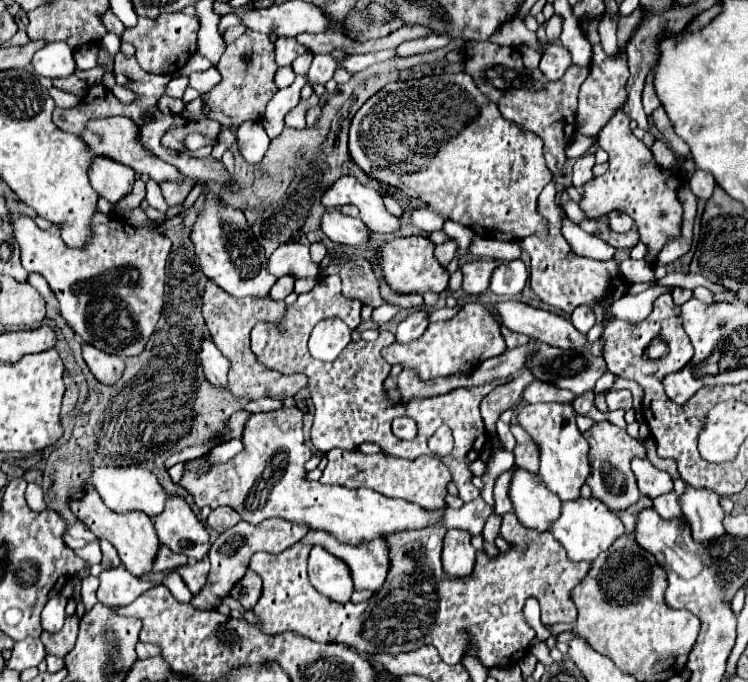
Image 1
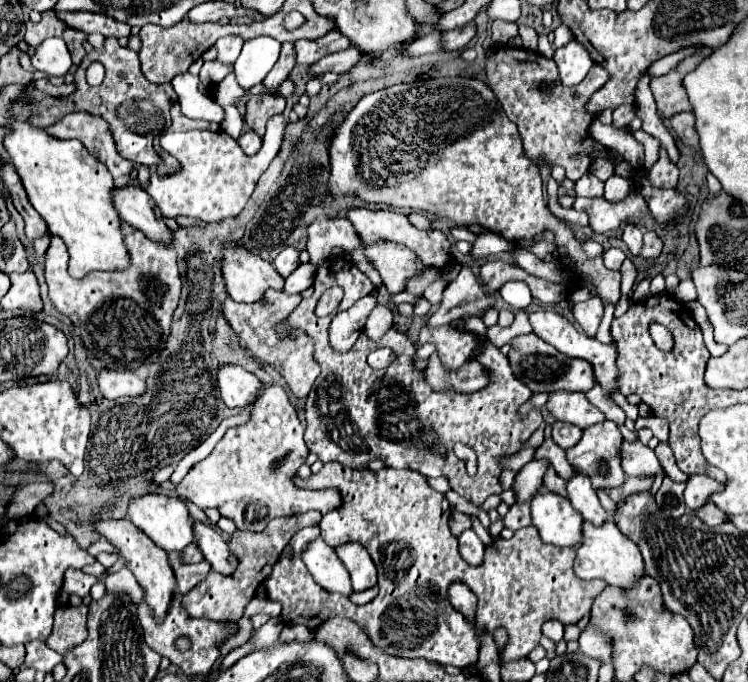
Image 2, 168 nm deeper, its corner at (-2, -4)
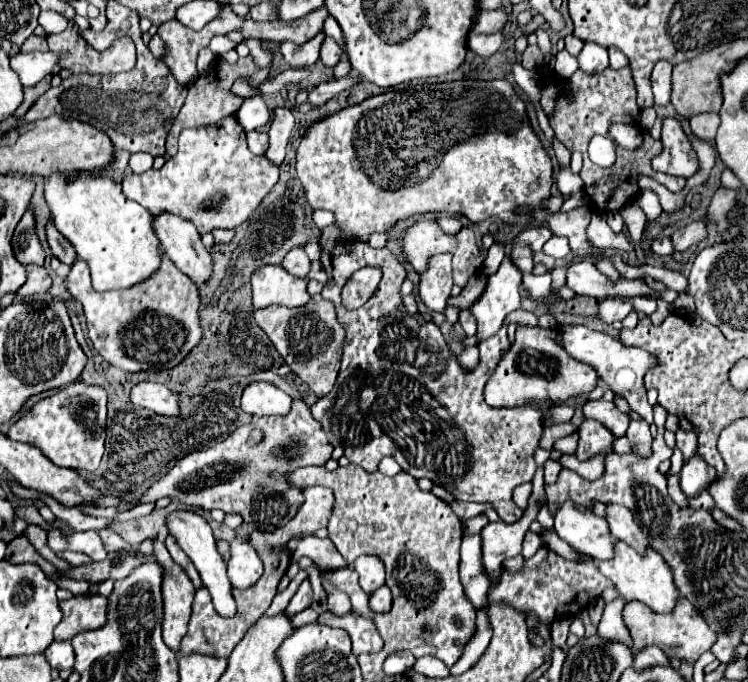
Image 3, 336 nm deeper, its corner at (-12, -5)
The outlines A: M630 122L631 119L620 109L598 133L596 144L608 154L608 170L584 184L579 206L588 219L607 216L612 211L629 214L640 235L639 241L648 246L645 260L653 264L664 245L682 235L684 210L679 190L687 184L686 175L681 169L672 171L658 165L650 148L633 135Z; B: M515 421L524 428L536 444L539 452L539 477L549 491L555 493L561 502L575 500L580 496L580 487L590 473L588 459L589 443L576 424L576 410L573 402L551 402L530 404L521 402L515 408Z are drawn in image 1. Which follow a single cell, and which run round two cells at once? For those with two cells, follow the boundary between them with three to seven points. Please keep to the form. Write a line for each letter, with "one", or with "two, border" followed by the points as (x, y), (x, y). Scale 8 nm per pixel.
A: one
B: one

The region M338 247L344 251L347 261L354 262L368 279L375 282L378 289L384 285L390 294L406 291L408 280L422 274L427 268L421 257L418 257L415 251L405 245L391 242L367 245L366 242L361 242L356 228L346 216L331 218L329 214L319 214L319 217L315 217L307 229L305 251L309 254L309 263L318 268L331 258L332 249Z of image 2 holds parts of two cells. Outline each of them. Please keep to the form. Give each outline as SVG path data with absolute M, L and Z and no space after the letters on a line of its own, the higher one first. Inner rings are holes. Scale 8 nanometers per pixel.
M319 214L307 229L305 251L309 254L309 263L318 268L331 258L332 249L338 247L344 251L345 259L354 262L378 289L383 286L378 270L363 251L363 242L352 222L346 216L331 218L329 214Z
M363 242L363 251L378 270L390 294L406 291L408 280L422 274L427 268L415 251L402 244L377 242L367 245Z

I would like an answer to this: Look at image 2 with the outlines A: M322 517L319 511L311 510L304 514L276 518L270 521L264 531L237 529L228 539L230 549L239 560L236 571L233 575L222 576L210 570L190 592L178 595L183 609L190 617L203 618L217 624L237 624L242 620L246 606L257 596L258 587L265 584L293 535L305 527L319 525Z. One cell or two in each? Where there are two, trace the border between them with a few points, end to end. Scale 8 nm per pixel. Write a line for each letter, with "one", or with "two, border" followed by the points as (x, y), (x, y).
A: one

